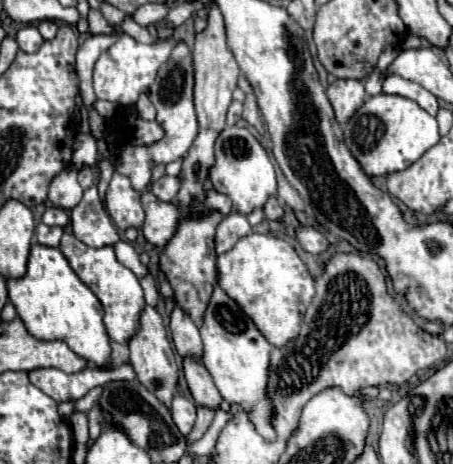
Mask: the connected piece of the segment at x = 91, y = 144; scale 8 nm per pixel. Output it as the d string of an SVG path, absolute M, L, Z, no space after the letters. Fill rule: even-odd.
M77 133L75 145L73 145L73 169L81 169L81 165L95 165L97 159L97 141L89 133Z

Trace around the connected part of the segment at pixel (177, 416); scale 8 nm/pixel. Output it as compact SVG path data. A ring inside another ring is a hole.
M177 395L173 399L173 407L171 407L171 415L173 415L173 421L175 425L179 427L179 431L183 435L187 435L191 429L193 429L193 423L197 419L197 407L195 403L191 403L189 399Z

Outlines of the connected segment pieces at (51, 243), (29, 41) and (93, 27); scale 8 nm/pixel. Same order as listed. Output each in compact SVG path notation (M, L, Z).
M39 223L35 227L35 241L39 245L45 245L45 247L59 247L61 235L63 235L61 227L49 227L45 223Z
M27 25L17 33L17 43L25 53L35 53L43 45L43 37L35 25Z
M95 9L89 11L89 31L93 35L113 35L113 33L117 33L117 29L113 29L113 25L109 21L105 21L105 17Z

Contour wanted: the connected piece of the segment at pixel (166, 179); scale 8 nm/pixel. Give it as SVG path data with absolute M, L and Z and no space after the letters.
M163 175L159 181L153 183L151 191L153 191L153 195L155 195L157 199L161 199L161 201L173 201L175 195L177 195L177 191L179 191L179 185L181 185L181 181L179 181L177 177Z

